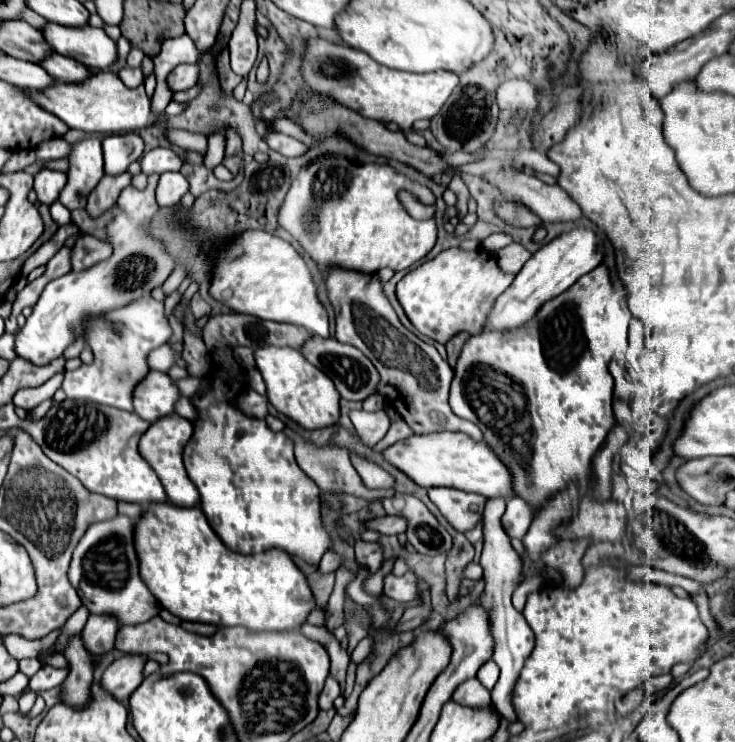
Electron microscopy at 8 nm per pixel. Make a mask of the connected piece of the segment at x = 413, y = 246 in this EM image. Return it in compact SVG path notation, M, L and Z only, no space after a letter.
M325 156L321 160L311 162L299 172L279 208L277 222L303 246L303 250L311 256L311 260L315 260L317 268L323 274L329 272L329 264L341 264L341 268L353 268L355 272L379 272L387 266L395 272L405 270L413 266L417 260L421 260L433 248L437 240L437 228L435 220L415 220L409 216L409 212L397 198L401 190L411 192L425 206L435 202L435 196L427 186L411 182L409 178L397 174L389 166L353 166L347 160L339 162L337 156Z

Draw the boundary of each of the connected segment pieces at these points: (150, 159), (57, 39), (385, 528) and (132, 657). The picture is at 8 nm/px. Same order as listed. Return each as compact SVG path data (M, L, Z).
M153 148L141 158L141 168L149 176L151 172L167 172L167 170L181 170L183 160L171 148Z
M47 22L41 28L45 40L57 48L57 54L69 56L85 66L97 66L109 70L117 60L115 42L103 32L103 28L61 28L61 24Z
M385 516L385 518L373 518L365 522L367 530L375 530L379 534L401 534L407 528L405 518L399 516Z
M123 654L107 666L101 686L109 690L119 702L127 702L133 690L143 682L145 662L147 654Z

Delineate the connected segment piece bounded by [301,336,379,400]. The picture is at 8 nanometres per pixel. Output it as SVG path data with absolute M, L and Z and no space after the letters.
M311 336L311 340L305 340L305 344L301 346L301 354L321 372L325 372L333 384L337 386L341 398L345 400L365 400L367 396L373 394L377 382L379 382L379 374L375 370L375 366L367 360L367 356L357 350L355 346L349 344L341 344L335 338L319 338L319 336Z

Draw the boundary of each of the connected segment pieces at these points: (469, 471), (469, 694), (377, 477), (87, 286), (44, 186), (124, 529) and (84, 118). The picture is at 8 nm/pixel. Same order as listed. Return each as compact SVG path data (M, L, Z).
M463 432L413 434L385 448L383 458L423 488L457 488L463 492L481 494L485 498L513 494L507 466L493 454L493 450L485 442L475 442L471 436Z
M477 678L465 680L465 684L459 684L457 692L453 692L453 700L463 706L485 706L491 704L491 694L481 686Z
M353 456L351 462L357 468L357 472L361 474L361 478L363 478L367 488L385 488L385 490L393 488L391 474L385 472L381 466L377 466L373 462L367 462L367 460L359 458L359 456Z
M152 174L148 177L147 188L145 190L137 190L133 186L127 186L119 200L117 200L117 208L119 212L115 214L113 222L109 224L109 236L111 236L111 244L113 244L113 254L111 258L107 258L105 262L85 270L85 272L69 272L57 280L51 280L43 294L39 296L37 304L33 306L33 314L27 318L27 324L19 330L17 334L17 344L15 344L15 354L19 358L25 358L25 360L31 360L33 364L39 364L39 366L45 366L49 364L51 360L59 358L65 348L75 340L75 330L79 336L83 336L83 320L85 318L91 318L91 316L101 316L113 308L119 308L119 306L125 306L141 296L147 296L153 288L161 286L165 282L165 278L173 272L173 260L171 256L165 254L165 250L161 248L159 242L151 240L143 230L141 230L141 224L145 222L145 218L151 218L155 216L159 210L157 202L155 202L155 189L159 175Z
M41 170L35 176L35 192L37 192L37 200L41 204L53 204L53 200L59 198L61 188L65 186L67 176L63 172L55 172L55 170Z
M117 516L113 520L95 522L89 526L81 542L73 552L69 564L69 582L83 598L85 608L91 614L109 614L117 620L117 628L143 624L159 614L157 600L139 580L139 564L133 548L133 520Z
M101 72L95 76L89 76L85 84L53 84L53 88L47 88L45 92L35 92L25 88L45 108L45 112L53 112L53 116L59 116L69 128L83 130L87 134L117 134L117 132L131 132L131 130L143 130L153 124L165 122L165 114L159 114L157 118L151 116L151 100L147 100L144 82L137 88L127 88L121 78L113 72Z

